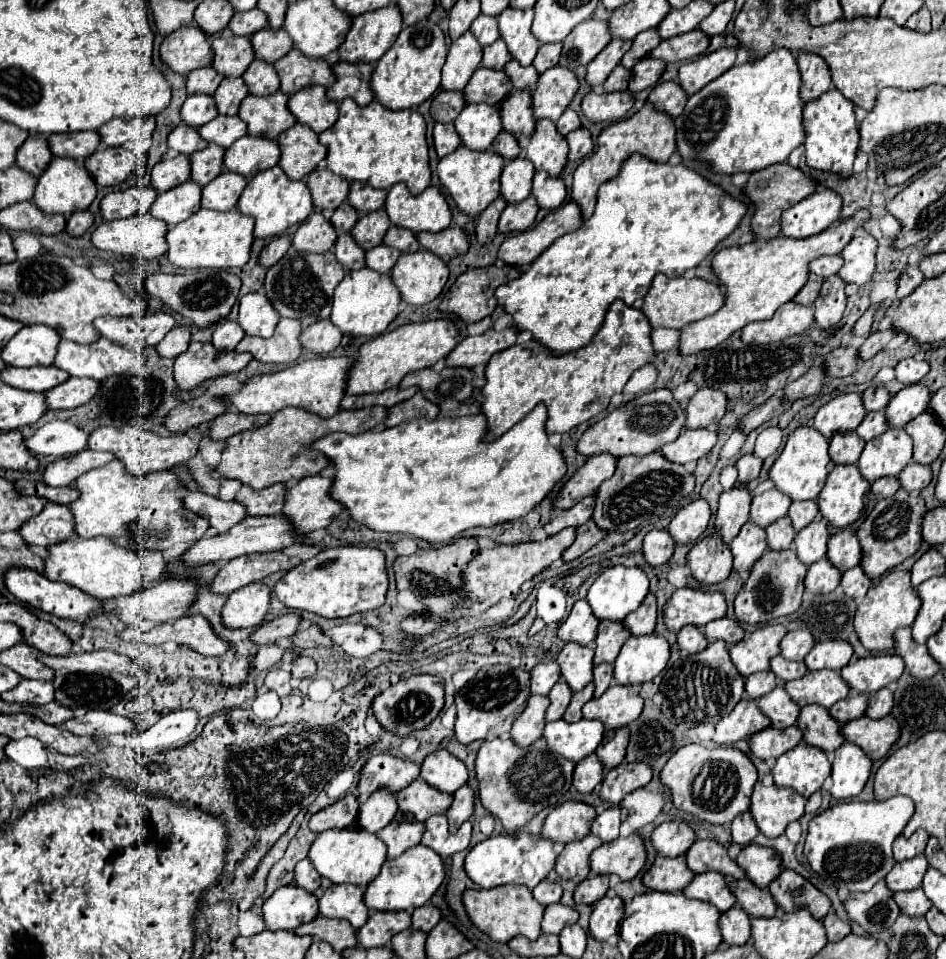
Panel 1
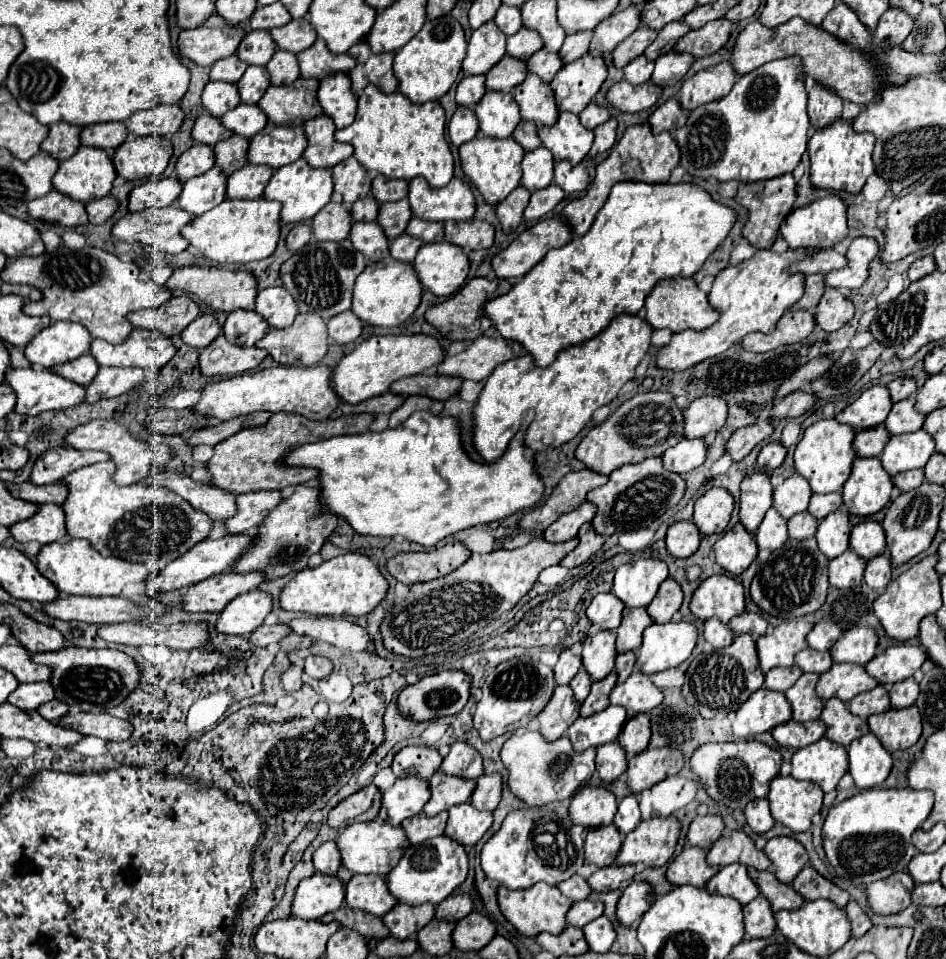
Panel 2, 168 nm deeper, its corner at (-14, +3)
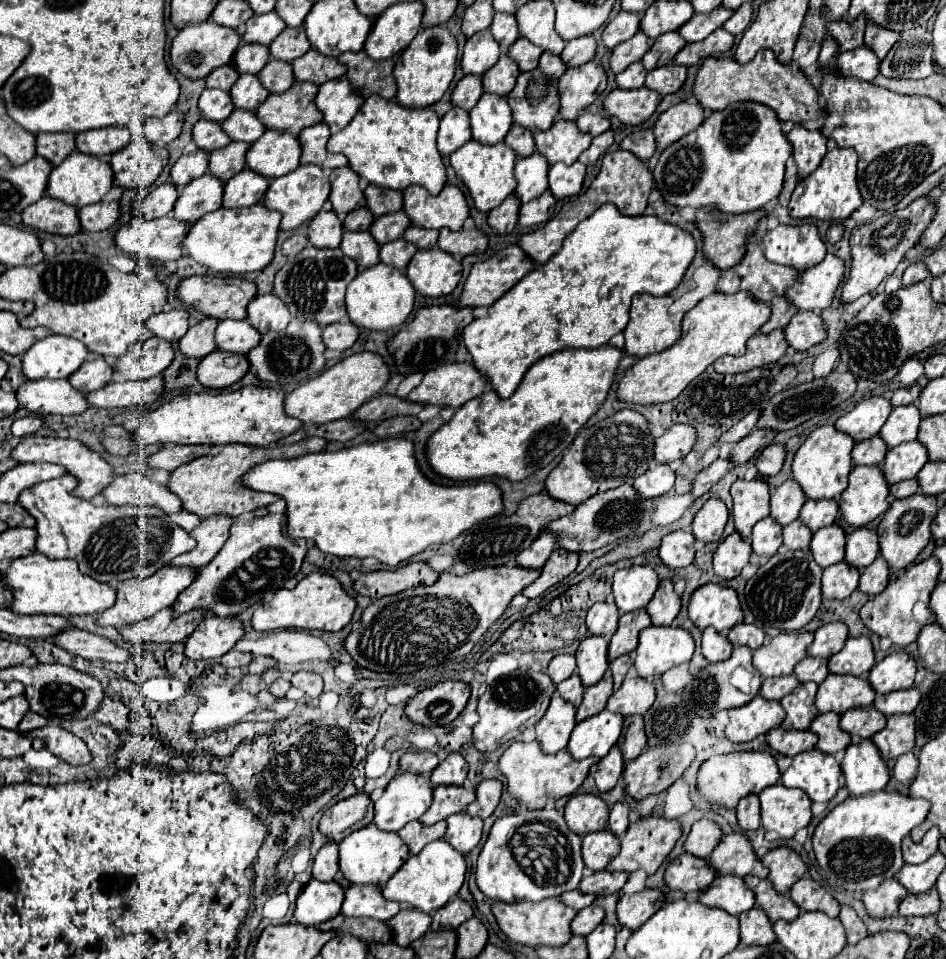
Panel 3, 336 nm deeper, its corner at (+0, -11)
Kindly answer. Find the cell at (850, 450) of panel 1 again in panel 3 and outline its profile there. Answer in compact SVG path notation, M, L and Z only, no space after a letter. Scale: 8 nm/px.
M872 436L868 440L856 442L852 450L852 462L856 466L878 466L882 456L886 456L886 444L880 436Z

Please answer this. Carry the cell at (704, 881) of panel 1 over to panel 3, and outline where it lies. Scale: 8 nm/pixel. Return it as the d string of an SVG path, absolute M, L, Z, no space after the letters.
M718 876L706 890L698 892L698 902L712 908L722 908L732 916L738 916L754 906L754 892L744 886L742 878Z

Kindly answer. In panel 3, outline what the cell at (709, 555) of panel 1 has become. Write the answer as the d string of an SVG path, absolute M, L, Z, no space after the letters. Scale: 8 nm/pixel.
M734 532L726 540L722 540L720 546L716 548L714 560L712 560L714 572L722 580L732 580L746 566L746 562L750 560L750 554L752 554L750 544L744 542L738 532Z

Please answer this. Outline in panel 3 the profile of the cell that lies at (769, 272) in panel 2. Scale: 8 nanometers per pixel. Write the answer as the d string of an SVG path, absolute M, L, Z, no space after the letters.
M714 292L712 296L702 298L684 316L682 340L658 354L650 354L638 360L620 380L618 398L634 404L660 404L674 400L694 378L698 378L720 356L742 356L746 352L746 342L766 324L768 318L770 304L756 300L754 296L750 296L750 292Z

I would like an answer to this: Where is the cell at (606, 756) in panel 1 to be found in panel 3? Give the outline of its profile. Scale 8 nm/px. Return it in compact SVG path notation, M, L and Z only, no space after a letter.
M628 716L628 718L624 718L624 724L626 724L624 726L624 738L618 742L618 748L624 756L624 762L630 762L646 746L646 734L644 734L642 716Z

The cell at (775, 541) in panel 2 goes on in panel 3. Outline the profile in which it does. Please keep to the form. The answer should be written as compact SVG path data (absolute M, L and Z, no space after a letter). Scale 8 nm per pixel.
M770 516L760 520L752 530L752 552L758 556L772 556L782 546L782 526Z

